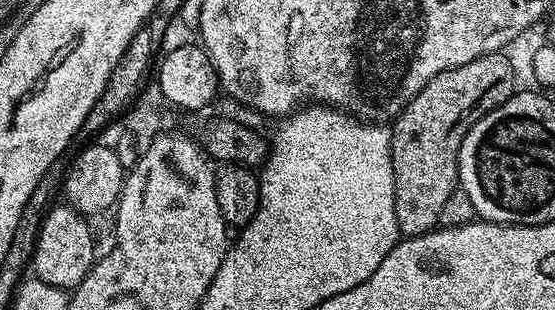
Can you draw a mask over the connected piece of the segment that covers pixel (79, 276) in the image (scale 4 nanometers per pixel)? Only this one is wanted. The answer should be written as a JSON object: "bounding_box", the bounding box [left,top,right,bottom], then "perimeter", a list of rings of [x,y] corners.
{"bounding_box":[30,204,98,291],"perimeter":[[[67,204],[55,206],[45,213],[40,223],[40,234],[36,238],[36,251],[32,254],[30,266],[35,277],[46,284],[54,284],[58,288],[71,291],[92,271],[98,258],[96,242],[92,239],[92,230],[88,227],[89,219],[85,215],[79,214]]]}

